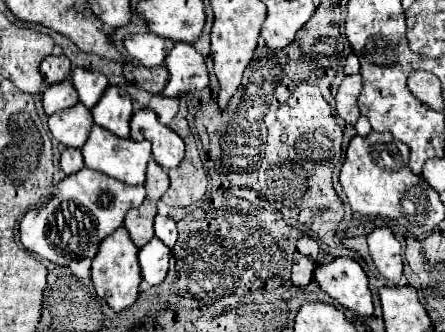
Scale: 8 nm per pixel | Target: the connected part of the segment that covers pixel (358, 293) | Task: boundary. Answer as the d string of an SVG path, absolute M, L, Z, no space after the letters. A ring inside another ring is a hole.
M335 258L331 264L321 264L315 272L315 282L341 306L359 316L373 316L373 298L367 274L359 262L351 258Z

